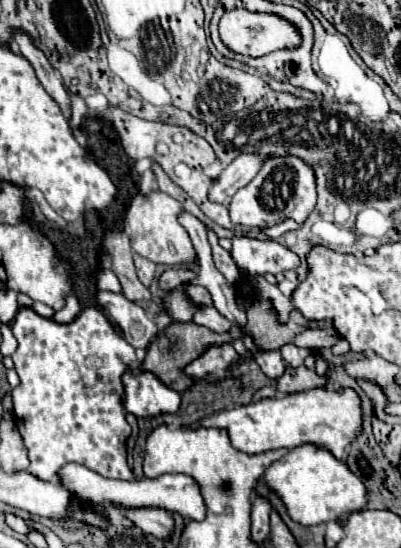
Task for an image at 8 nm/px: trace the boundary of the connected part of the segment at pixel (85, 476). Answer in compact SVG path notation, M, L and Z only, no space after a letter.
M68 464L60 470L60 486L64 486L66 490L74 492L80 500L92 502L92 504L100 504L104 508L110 508L114 504L120 506L158 506L158 508L166 508L170 512L178 512L184 518L192 518L192 520L202 520L206 514L206 506L204 500L200 496L198 484L194 482L194 478L186 476L186 474L164 474L160 478L144 478L144 480L112 480L112 478L104 478L80 464Z

